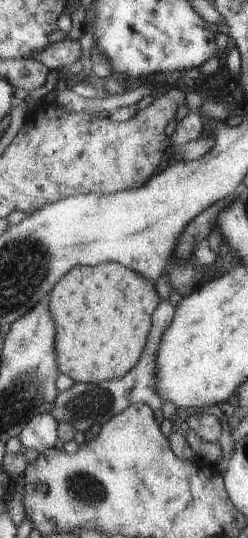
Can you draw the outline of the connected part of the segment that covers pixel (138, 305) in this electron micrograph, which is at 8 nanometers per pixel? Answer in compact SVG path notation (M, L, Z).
M113 261L95 267L75 266L57 282L49 296L49 312L55 320L54 352L59 373L71 377L75 383L93 384L119 379L135 366L151 330L151 314L161 302L149 280Z

